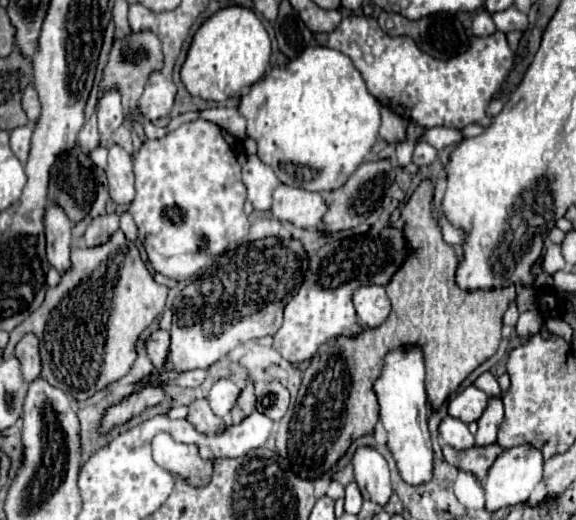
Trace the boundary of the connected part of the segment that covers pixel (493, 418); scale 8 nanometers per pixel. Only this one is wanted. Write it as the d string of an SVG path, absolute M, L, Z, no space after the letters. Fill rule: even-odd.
M498 396L488 398L488 408L478 420L478 432L476 432L476 444L486 446L496 442L496 430L504 418L504 406Z

